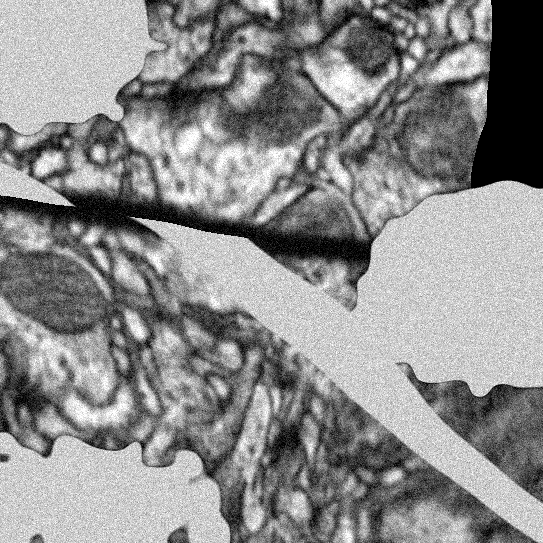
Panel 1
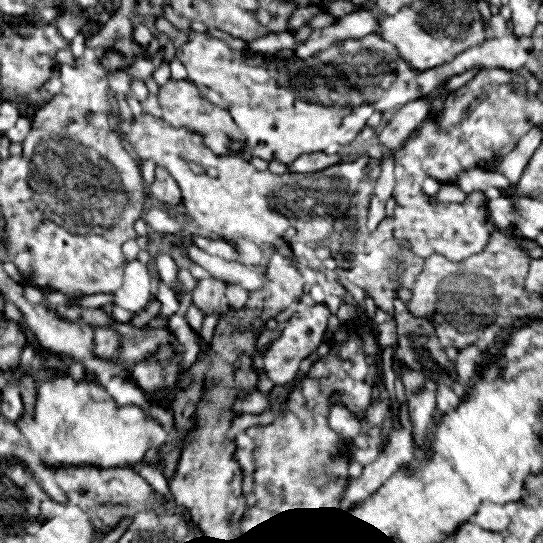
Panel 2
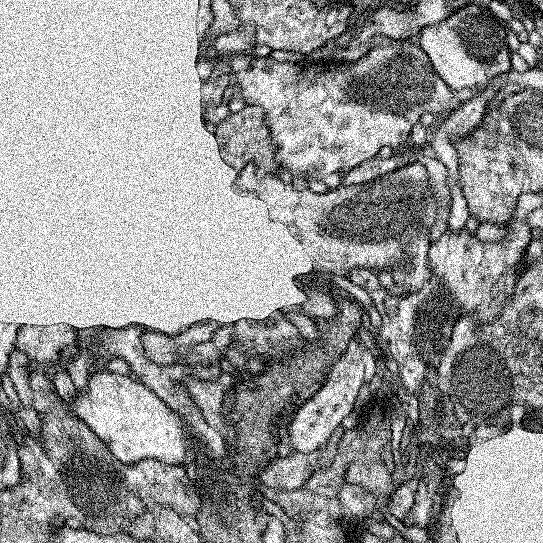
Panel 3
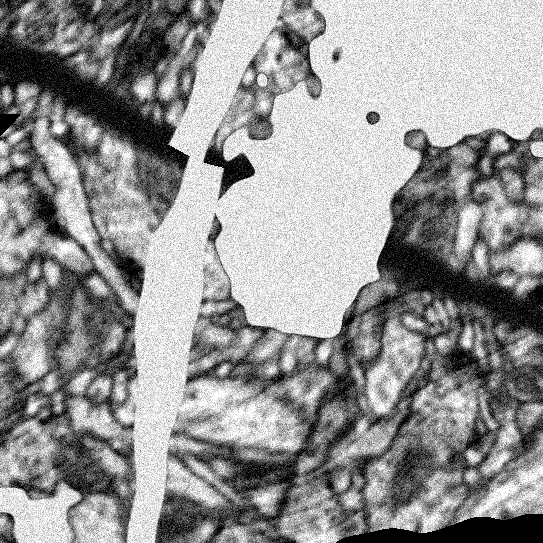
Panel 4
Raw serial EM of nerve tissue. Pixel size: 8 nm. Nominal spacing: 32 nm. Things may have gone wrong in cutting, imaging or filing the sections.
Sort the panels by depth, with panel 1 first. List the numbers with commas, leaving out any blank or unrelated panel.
1, 3, 2, 4

